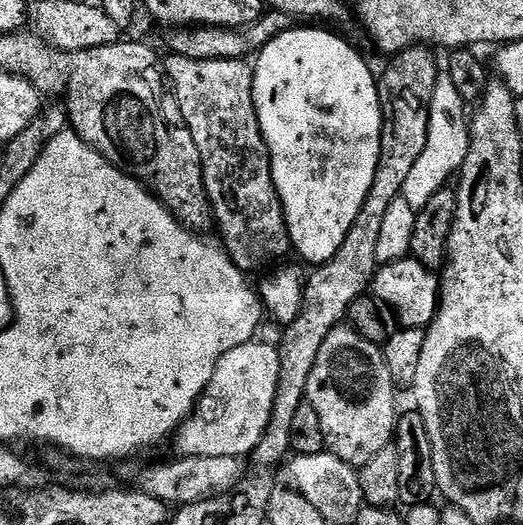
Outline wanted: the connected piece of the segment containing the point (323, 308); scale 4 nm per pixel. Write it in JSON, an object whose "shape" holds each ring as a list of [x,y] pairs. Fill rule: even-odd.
{"shape":[[[408,47],[402,53],[396,53],[390,58],[391,66],[384,71],[379,81],[379,97],[383,101],[383,134],[381,135],[381,155],[377,159],[377,175],[373,175],[373,187],[369,187],[369,195],[365,195],[365,203],[361,203],[361,211],[357,219],[353,219],[353,227],[349,227],[349,235],[345,235],[345,243],[333,255],[333,259],[322,262],[315,274],[306,278],[303,286],[303,306],[293,319],[293,323],[286,326],[283,332],[283,345],[278,346],[279,351],[279,378],[277,379],[277,399],[273,403],[273,415],[261,443],[255,448],[254,454],[263,457],[279,457],[293,445],[295,432],[295,416],[302,405],[305,404],[309,371],[313,371],[313,363],[317,359],[317,351],[325,341],[325,335],[331,328],[340,324],[348,316],[351,305],[358,297],[368,292],[369,286],[374,282],[377,272],[375,260],[381,257],[379,240],[381,227],[385,224],[385,215],[389,212],[389,203],[399,197],[405,187],[405,179],[409,179],[409,171],[413,163],[420,161],[421,151],[425,149],[425,139],[429,135],[429,115],[431,114],[431,100],[435,94],[435,84],[441,76],[441,69],[435,66],[435,57],[427,47]]]}

